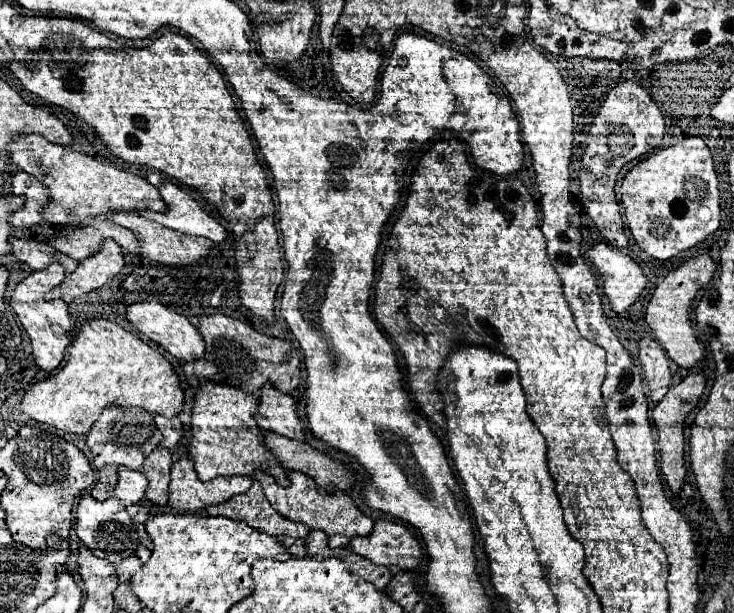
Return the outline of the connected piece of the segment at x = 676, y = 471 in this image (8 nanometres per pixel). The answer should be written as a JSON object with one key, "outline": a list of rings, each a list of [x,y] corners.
{"outline":[[[695,373],[695,375],[687,375],[681,383],[669,387],[667,395],[657,403],[657,407],[653,409],[653,423],[657,427],[657,435],[659,435],[659,455],[661,455],[661,471],[663,471],[663,477],[669,485],[669,489],[673,493],[677,493],[685,481],[685,465],[683,465],[683,425],[685,425],[685,419],[687,415],[697,407],[701,395],[703,395],[703,389],[705,389],[705,377],[701,373]]]}

